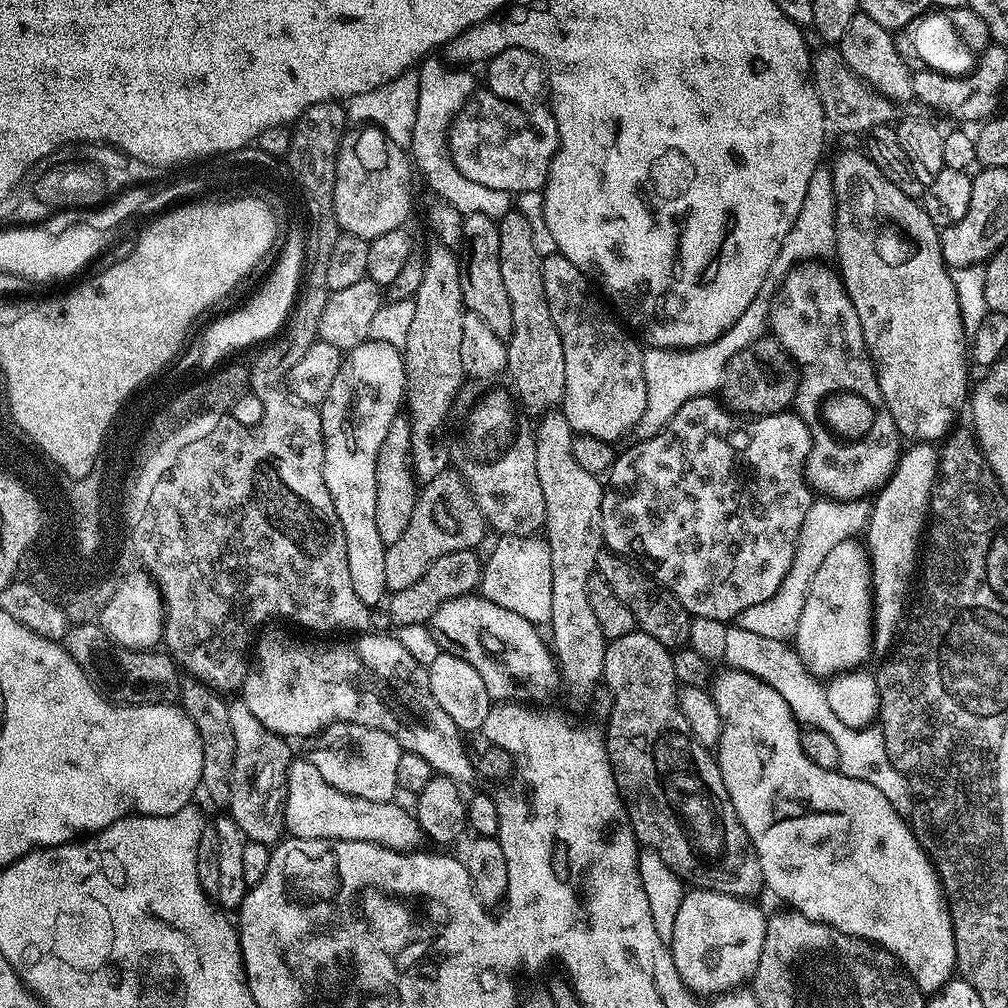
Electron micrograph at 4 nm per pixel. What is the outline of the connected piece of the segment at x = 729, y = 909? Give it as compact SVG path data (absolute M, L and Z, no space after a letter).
M685 891L678 918L674 918L670 951L689 992L701 997L725 994L747 985L755 976L768 922L766 912L752 904L755 903L751 899L738 896Z

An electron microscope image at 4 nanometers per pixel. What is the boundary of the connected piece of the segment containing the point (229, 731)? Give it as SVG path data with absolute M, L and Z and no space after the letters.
M191 678L185 679L180 685L179 707L194 722L198 730L198 738L202 738L202 778L200 779L203 791L208 791L208 796L216 804L224 806L232 803L232 771L234 770L234 729L230 726L229 701L214 688L208 688L200 681Z

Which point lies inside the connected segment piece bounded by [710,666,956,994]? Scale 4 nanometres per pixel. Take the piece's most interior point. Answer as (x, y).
(829, 845)

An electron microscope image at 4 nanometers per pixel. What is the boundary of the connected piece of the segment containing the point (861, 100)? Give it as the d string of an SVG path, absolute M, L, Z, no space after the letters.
M820 46L817 52L815 49L811 53L810 59L812 61L812 81L816 87L818 102L822 102L825 121L831 127L833 124L840 132L867 134L874 126L892 124L897 119L897 105L858 79L842 58L839 47Z

